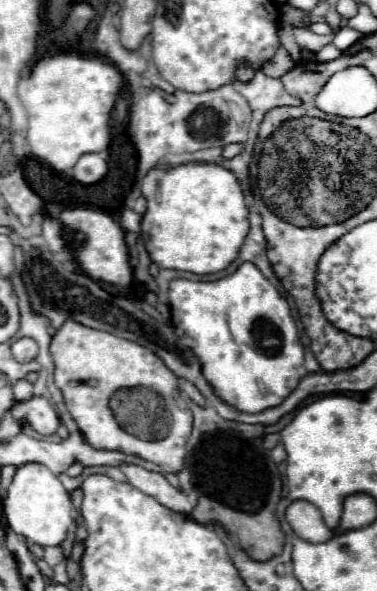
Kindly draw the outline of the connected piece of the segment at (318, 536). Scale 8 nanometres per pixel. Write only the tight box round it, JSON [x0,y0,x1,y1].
[285,501,335,543]

